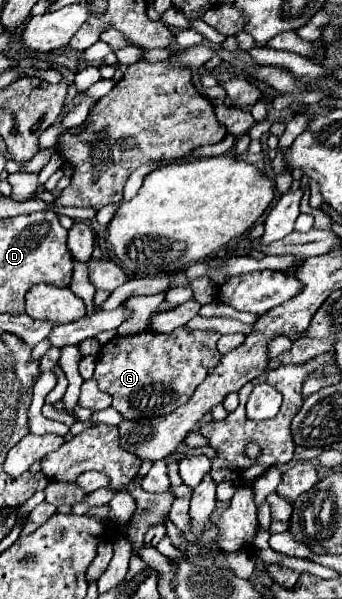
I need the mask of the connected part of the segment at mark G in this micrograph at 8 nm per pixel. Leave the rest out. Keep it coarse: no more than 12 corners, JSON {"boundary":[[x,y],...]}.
{"boundary":[[216,331],[116,335],[94,379],[124,419],[184,405]]}

